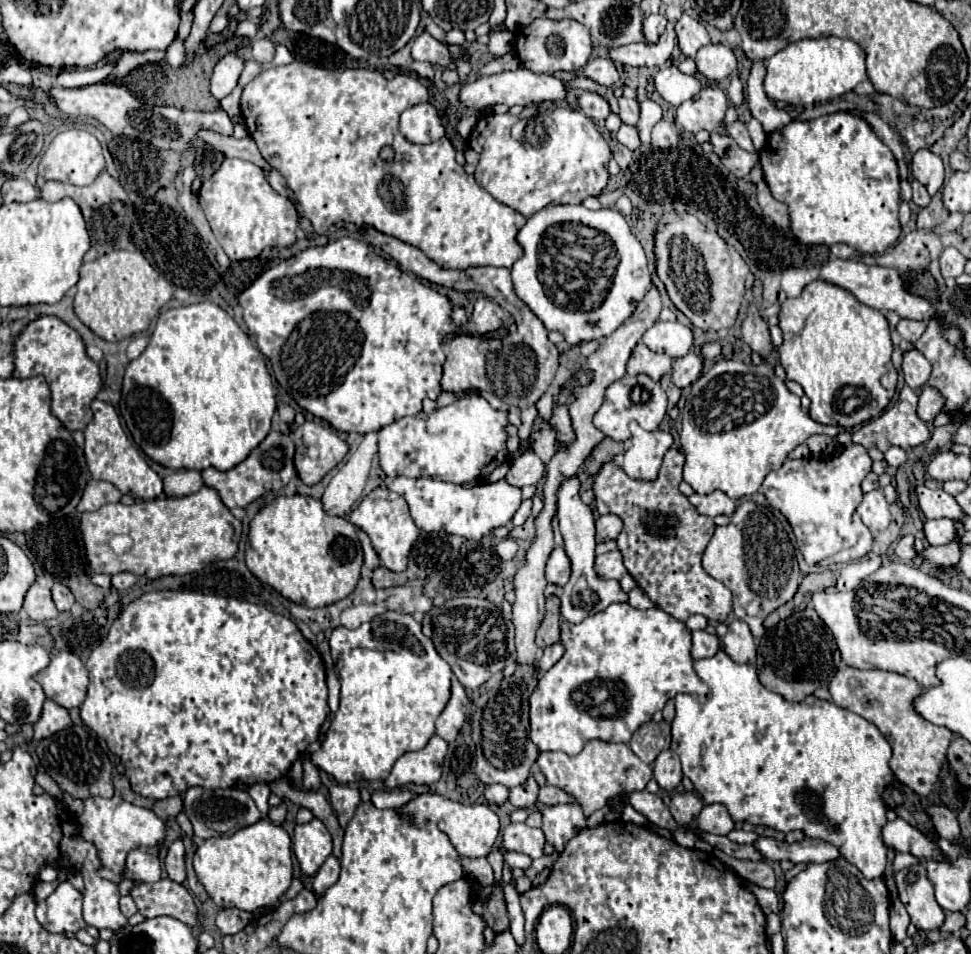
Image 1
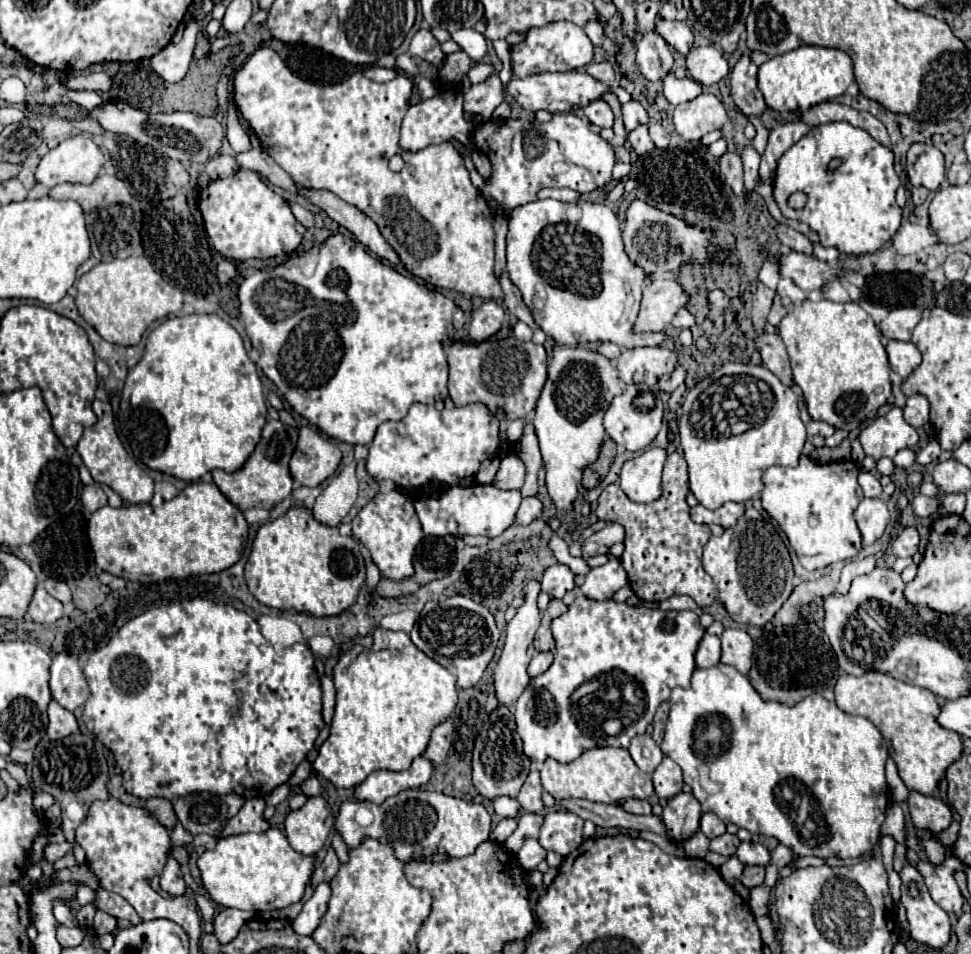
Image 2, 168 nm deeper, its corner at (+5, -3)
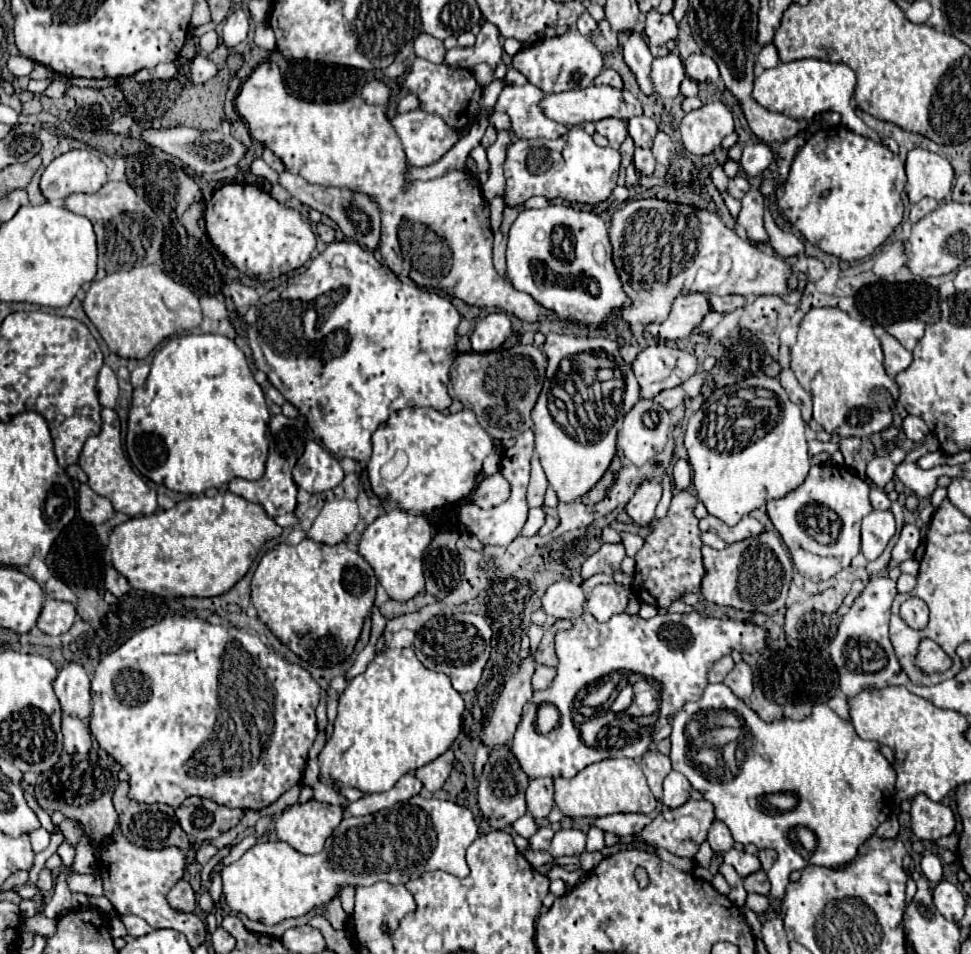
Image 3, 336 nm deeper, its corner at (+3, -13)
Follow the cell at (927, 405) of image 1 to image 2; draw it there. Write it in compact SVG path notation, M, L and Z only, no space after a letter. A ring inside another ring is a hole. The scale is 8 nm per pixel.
M912 395L908 397L906 405L904 405L904 419L906 423L910 423L912 427L922 427L928 423L928 401L922 395Z

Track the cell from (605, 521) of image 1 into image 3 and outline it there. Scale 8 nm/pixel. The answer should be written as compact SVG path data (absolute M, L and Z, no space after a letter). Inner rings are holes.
M604 543L594 555L590 555L582 565L582 577L588 579L596 573L612 575L620 569L620 563L624 559L624 545L622 543Z

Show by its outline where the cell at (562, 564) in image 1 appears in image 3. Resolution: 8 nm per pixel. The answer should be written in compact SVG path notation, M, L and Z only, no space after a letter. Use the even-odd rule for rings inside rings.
M562 579L546 589L542 597L542 609L554 619L576 619L582 615L584 601L586 595L582 587L574 581Z

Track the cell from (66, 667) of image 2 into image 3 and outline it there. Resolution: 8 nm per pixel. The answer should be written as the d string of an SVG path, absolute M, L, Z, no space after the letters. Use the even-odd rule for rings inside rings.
M66 663L58 677L54 679L54 693L62 705L64 715L78 719L90 717L92 697L90 697L90 679L82 665Z

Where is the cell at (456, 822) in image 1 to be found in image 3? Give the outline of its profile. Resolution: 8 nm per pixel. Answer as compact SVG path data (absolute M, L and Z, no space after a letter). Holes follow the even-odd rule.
M420 795L412 797L406 803L396 803L390 809L378 811L374 815L364 817L344 817L336 827L332 837L326 841L322 853L302 855L294 851L284 841L262 841L248 849L238 861L226 865L222 869L222 895L226 905L234 913L244 913L252 921L260 921L264 925L276 925L290 917L306 915L312 907L328 903L338 891L342 883L350 885L372 885L376 881L390 881L392 885L406 883L408 879L416 879L424 871L442 869L456 877L468 877L466 849L478 837L478 825L474 815L456 803L440 801L440 799L424 799Z

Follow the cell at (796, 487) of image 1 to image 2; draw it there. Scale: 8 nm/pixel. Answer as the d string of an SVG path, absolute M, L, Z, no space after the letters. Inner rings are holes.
M802 455L798 467L770 467L762 481L762 507L778 521L792 549L802 555L842 555L856 557L860 551L860 531L854 521L854 509L864 499L858 485L860 467L854 461L816 463Z

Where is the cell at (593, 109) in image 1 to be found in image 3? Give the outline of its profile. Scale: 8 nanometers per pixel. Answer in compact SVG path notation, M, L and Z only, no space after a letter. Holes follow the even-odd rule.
M608 117L608 119L598 121L598 123L596 123L596 131L598 131L600 135L604 135L604 137L610 141L612 147L618 147L618 145L624 141L624 137L628 135L626 123L620 121L620 119L614 119L614 117Z

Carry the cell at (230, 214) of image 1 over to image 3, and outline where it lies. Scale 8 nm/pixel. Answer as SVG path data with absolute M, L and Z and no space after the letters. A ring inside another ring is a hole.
M232 183L232 185L224 185L222 189L218 189L212 195L210 203L206 205L204 221L206 221L208 237L218 247L218 251L224 253L238 271L242 271L250 277L256 277L260 281L277 278L282 274L287 275L298 267L302 267L316 247L316 235L314 235L312 227L302 221L300 213L294 209L288 209L284 205L278 205L278 201L274 201L266 191L262 191L260 187L254 187L254 185L244 185L244 183L234 185Z

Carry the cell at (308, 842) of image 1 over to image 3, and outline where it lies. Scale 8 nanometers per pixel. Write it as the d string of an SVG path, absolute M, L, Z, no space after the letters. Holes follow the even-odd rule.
M310 799L308 803L300 805L292 805L288 807L278 819L276 819L276 833L280 841L286 841L290 847L294 847L296 851L304 853L304 855L312 855L312 853L320 853L324 849L326 839L332 835L332 831L340 825L342 821L342 809L336 805L326 805L326 803L318 803L314 799Z

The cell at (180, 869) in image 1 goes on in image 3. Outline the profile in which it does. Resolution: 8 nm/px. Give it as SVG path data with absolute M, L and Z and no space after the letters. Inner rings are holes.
M180 879L168 893L168 903L178 909L178 911L184 911L184 913L192 913L194 907L196 907L196 897L194 897L194 891L190 887L190 883L186 879Z

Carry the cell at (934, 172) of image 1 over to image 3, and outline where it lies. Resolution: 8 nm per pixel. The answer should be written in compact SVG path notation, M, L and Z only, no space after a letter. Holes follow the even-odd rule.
M912 149L906 159L906 193L910 203L918 203L922 197L942 201L952 191L954 171L948 159L930 153L926 149Z

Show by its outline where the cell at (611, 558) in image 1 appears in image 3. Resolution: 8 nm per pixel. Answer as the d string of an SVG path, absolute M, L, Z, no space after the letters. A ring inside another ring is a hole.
M612 583L612 585L598 585L590 591L586 599L586 609L598 619L608 621L616 613L624 613L628 605L630 587L624 583Z

